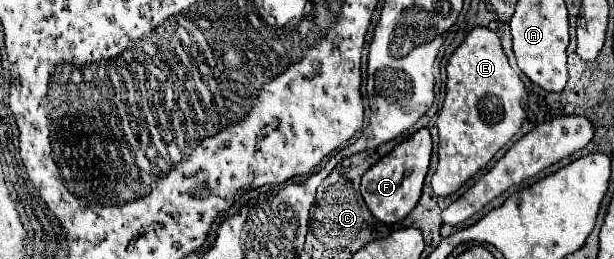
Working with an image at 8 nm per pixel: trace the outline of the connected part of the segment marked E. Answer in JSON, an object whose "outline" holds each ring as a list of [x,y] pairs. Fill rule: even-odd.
{"outline":[[[474,28],[452,52],[446,66],[446,98],[438,124],[438,168],[432,176],[432,190],[438,196],[454,194],[468,178],[482,170],[492,156],[520,130],[526,120],[526,88],[500,46],[496,32]]]}

